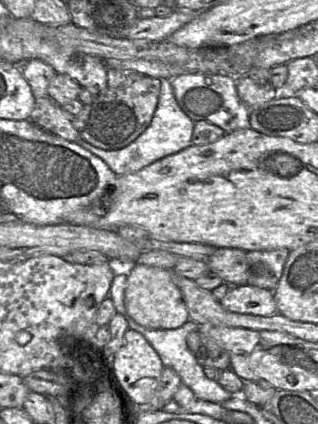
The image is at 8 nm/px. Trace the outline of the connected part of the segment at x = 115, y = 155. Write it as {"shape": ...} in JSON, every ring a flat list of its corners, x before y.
{"shape":[[160,80,159,101,152,121,146,130,131,144,119,150,103,150,88,144,84,140,81,141,81,147,103,160,117,176,135,173,159,159,178,153,192,145,195,122,179,107,174,96,171,80]]}

